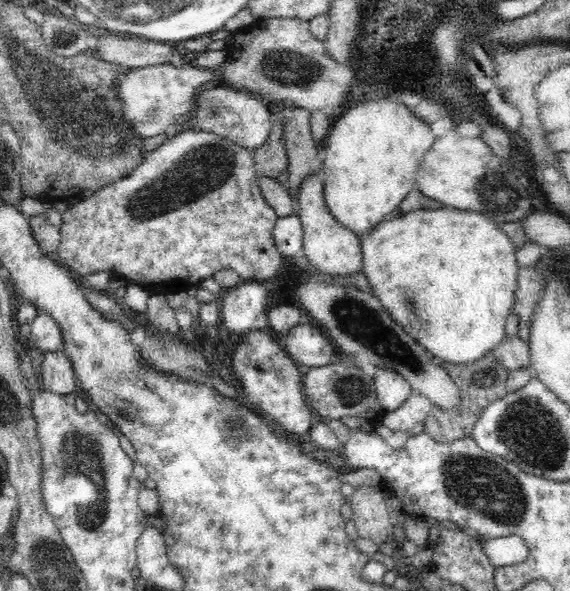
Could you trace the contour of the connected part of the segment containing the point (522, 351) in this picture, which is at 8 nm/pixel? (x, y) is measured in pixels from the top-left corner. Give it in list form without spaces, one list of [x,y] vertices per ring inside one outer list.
[[[506,334],[503,341],[498,343],[492,351],[498,363],[508,369],[508,372],[517,368],[530,367],[531,378],[537,378],[537,371],[531,366],[528,344],[518,335]]]

